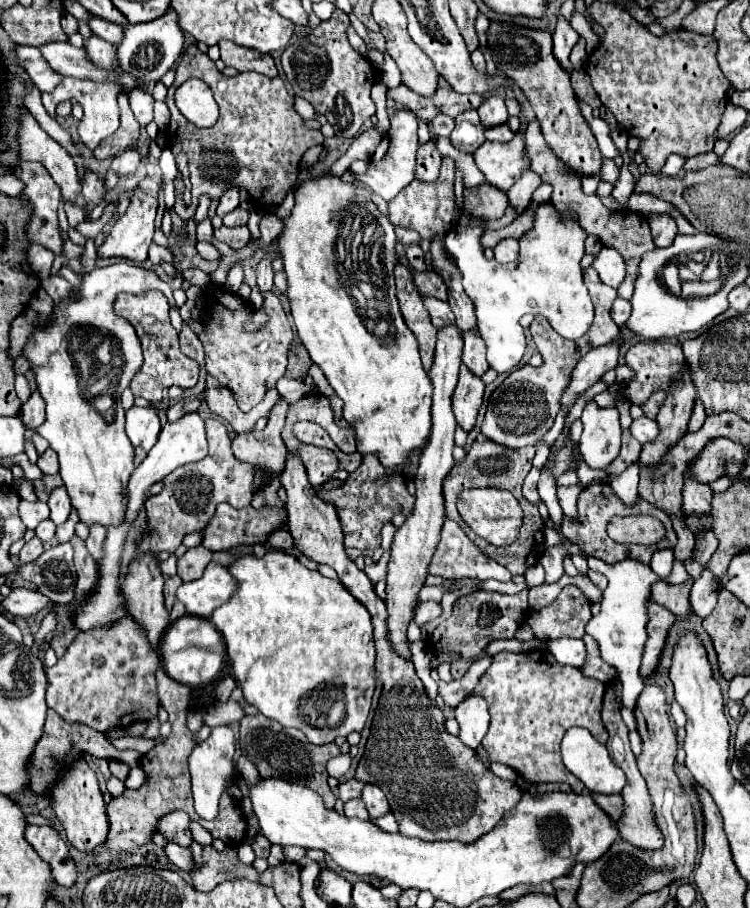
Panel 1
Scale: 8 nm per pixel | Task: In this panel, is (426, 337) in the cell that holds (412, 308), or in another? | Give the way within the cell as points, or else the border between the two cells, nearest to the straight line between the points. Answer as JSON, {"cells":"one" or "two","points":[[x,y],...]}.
{"cells":"one","points":[[412,326]]}

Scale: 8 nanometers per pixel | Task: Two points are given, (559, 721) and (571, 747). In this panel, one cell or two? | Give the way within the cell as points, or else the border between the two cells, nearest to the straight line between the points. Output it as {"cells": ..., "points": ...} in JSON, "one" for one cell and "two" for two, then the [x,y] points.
{"cells":"two","points":[[574,775],[562,762],[560,746],[565,733],[571,727],[584,727],[591,732],[591,735],[598,742]]}

